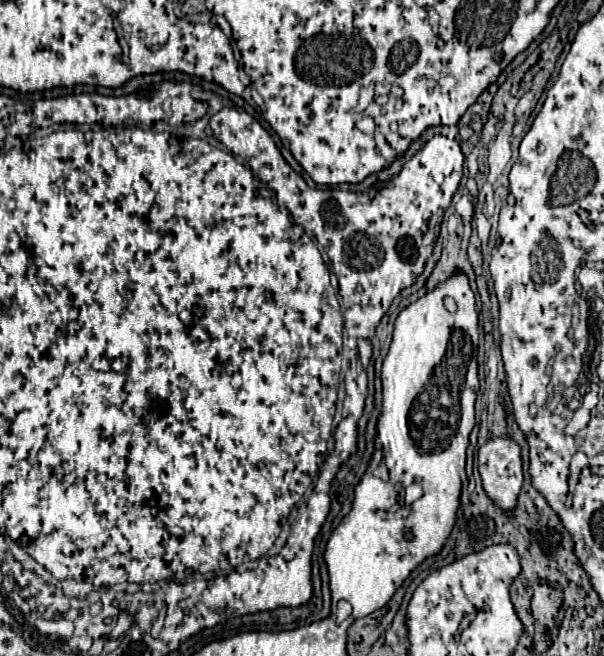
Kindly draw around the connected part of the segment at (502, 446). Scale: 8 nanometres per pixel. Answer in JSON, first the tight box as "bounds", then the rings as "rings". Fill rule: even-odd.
{"bounds":[478,438,522,512],"rings":[[[490,438],[478,450],[478,470],[486,496],[498,508],[512,512],[522,488],[520,446],[510,438]]]}

